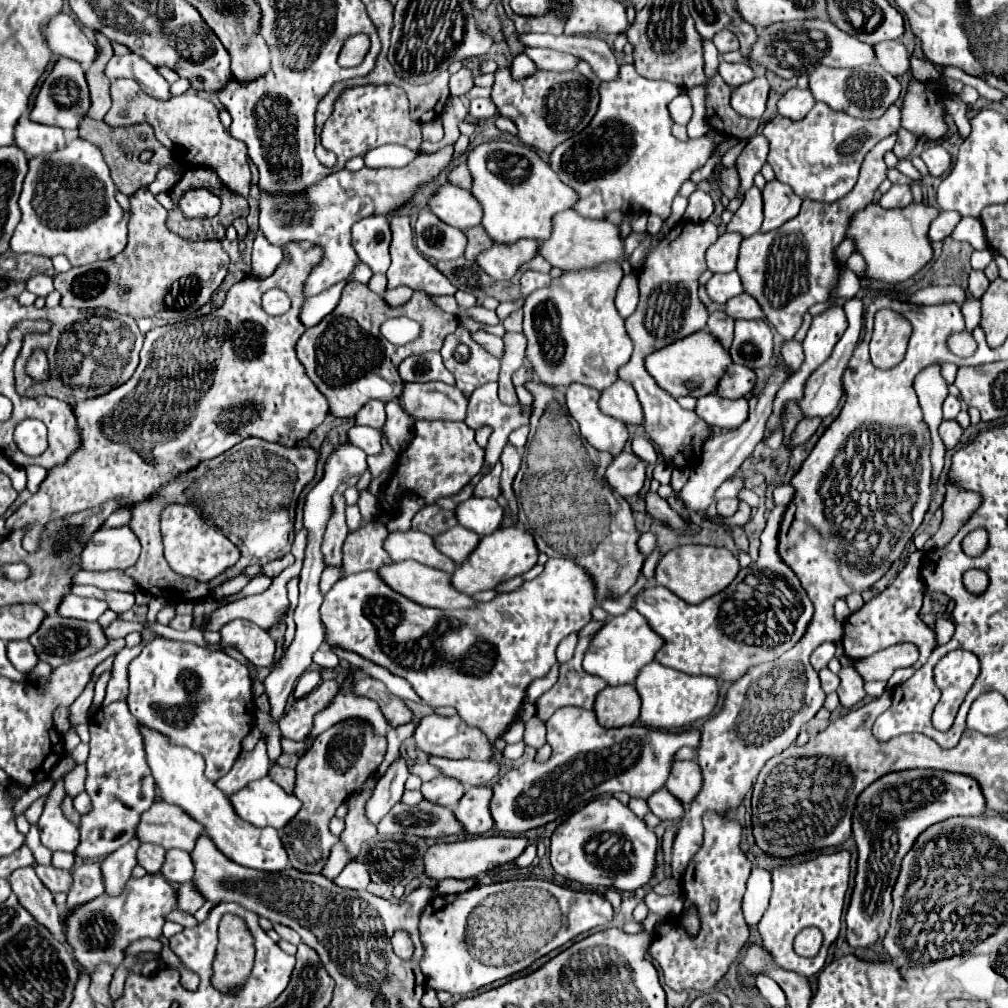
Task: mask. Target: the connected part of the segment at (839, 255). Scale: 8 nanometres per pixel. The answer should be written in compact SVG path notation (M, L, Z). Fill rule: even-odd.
M846 238L835 250L835 257L841 265L844 265L853 253L854 240Z

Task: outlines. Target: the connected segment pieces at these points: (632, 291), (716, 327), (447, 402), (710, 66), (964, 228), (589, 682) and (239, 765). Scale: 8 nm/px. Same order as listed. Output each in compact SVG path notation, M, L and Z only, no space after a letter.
M634 272L626 274L616 292L616 308L622 318L628 318L638 304L638 278Z
M714 310L708 316L708 324L706 324L706 332L712 334L714 338L720 340L720 344L724 346L724 350L730 348L732 344L732 334L734 334L734 320L728 318L722 310Z
M406 382L400 406L414 420L464 420L468 398L444 382Z
M704 40L704 60L706 60L706 72L714 74L718 70L718 62L720 62L720 52L716 50L716 46L710 40Z
M962 218L958 222L958 226L954 228L954 232L952 232L952 238L972 244L974 250L984 250L986 248L982 224L980 224L978 218Z
M580 638L576 646L576 654L570 662L560 666L560 678L552 690L542 694L536 702L536 716L546 722L554 710L562 706L578 706L584 710L592 710L596 694L606 686L602 678L590 676L582 670L582 656L588 648L590 638Z
M262 736L254 750L240 752L232 770L224 778L220 778L216 782L216 786L228 796L228 794L244 788L252 780L264 778L268 774L268 770L270 770L270 762L266 756L266 736Z

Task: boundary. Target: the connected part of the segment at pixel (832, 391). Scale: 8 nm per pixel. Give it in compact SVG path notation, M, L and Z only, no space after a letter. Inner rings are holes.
M852 298L844 304L844 312L846 312L846 318L848 318L848 328L844 332L844 336L840 338L840 342L834 346L830 358L818 366L810 378L806 380L806 386L804 386L804 396L798 400L800 404L800 412L804 412L804 418L826 418L828 414L832 414L832 410L838 406L840 398L842 398L842 372L848 368L848 360L852 358L852 352L858 344L858 338L860 338L860 330L862 330L862 302L858 298Z

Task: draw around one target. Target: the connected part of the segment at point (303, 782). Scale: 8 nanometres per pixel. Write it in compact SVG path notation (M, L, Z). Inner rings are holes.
M346 720L342 726L336 724L330 730L322 732L314 746L300 758L296 766L296 784L294 796L302 802L300 812L280 830L284 850L288 852L290 866L300 872L320 874L338 836L328 828L330 818L336 814L336 808L378 770L386 752L386 738L374 736L370 724L362 720Z

